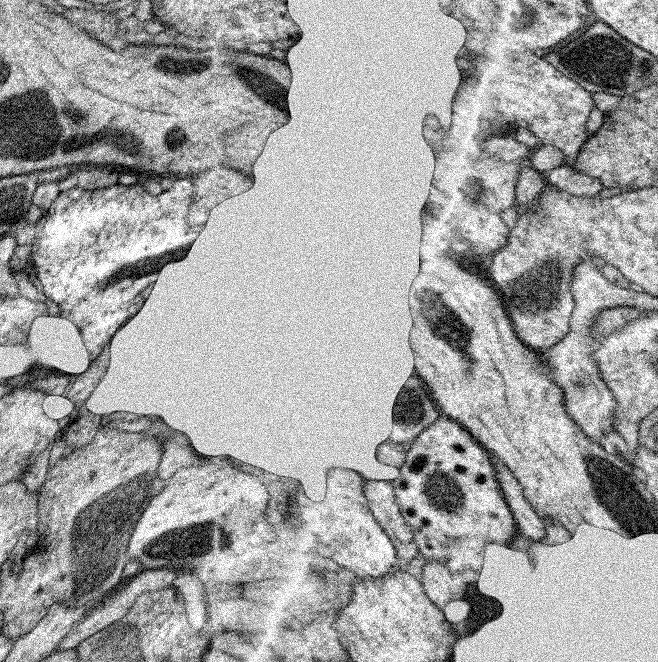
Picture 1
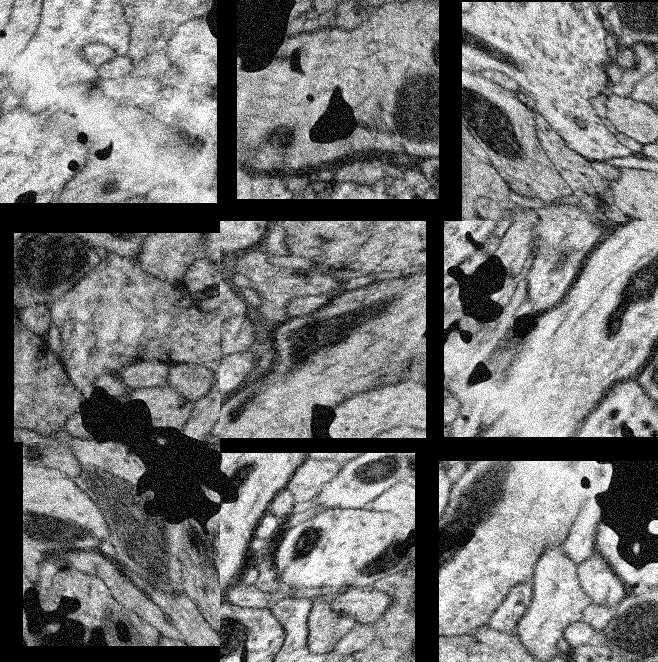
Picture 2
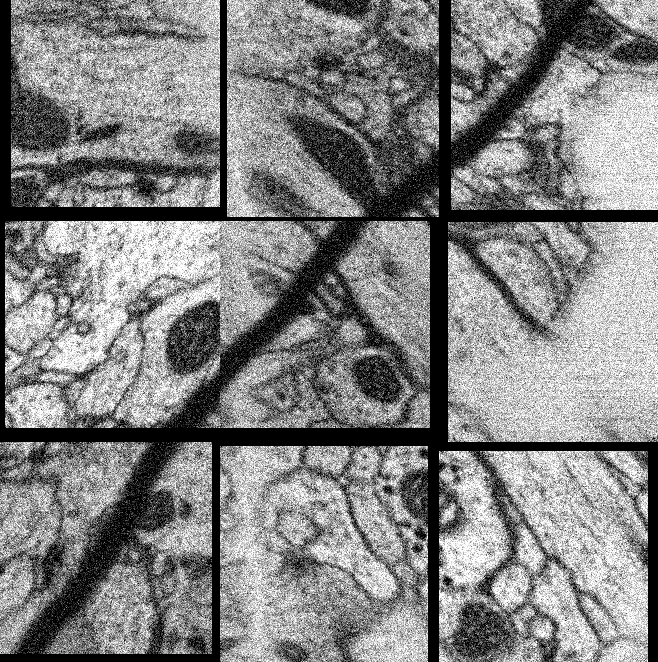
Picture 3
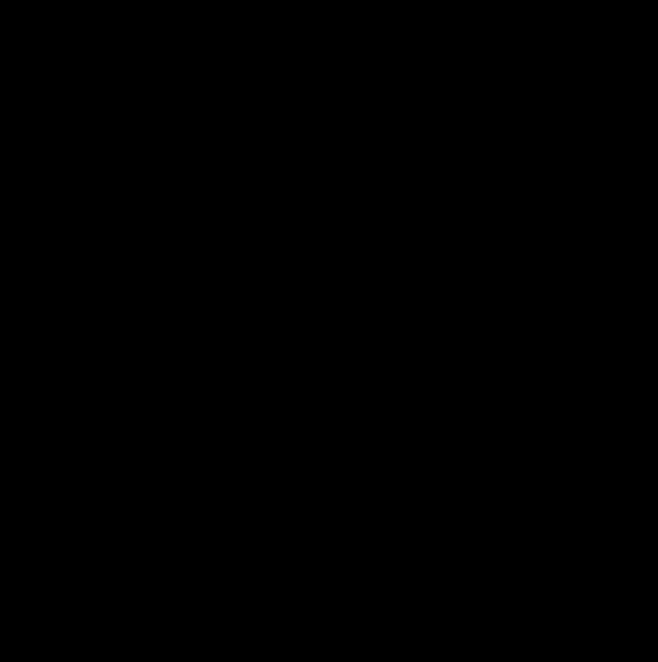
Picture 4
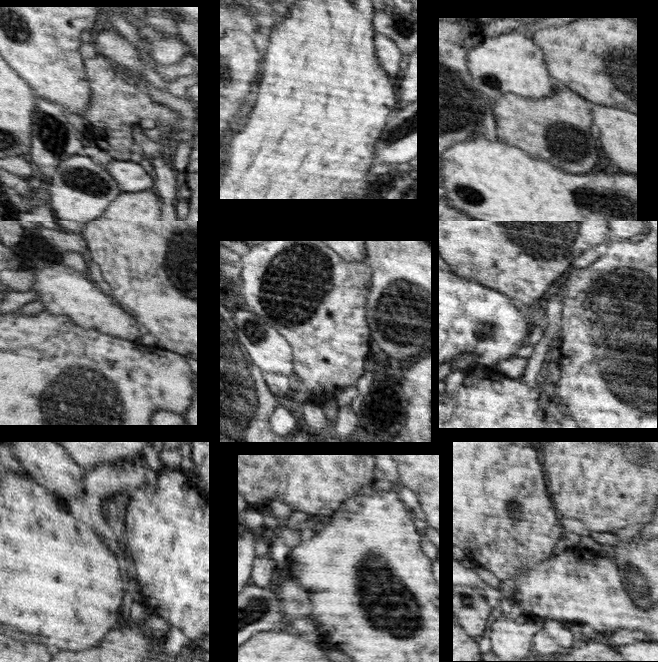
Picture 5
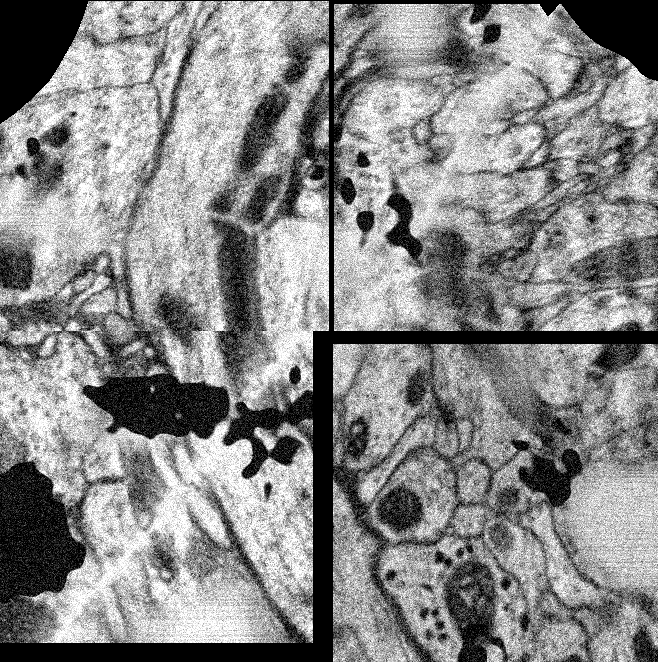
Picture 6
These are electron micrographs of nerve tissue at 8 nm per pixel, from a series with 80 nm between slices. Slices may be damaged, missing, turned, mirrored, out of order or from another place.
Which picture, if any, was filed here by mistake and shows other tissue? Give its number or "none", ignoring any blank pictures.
5

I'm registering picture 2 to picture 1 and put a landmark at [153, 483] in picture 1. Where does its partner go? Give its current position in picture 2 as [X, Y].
[83, 478]

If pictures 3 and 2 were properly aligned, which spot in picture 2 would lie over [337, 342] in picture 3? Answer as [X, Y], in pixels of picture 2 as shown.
[262, 599]

